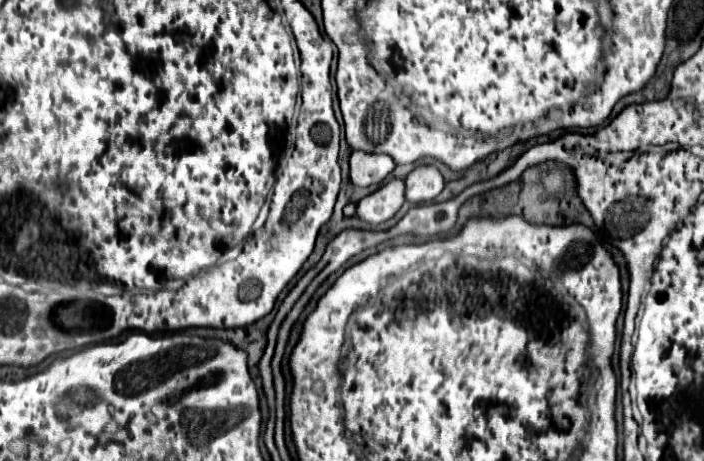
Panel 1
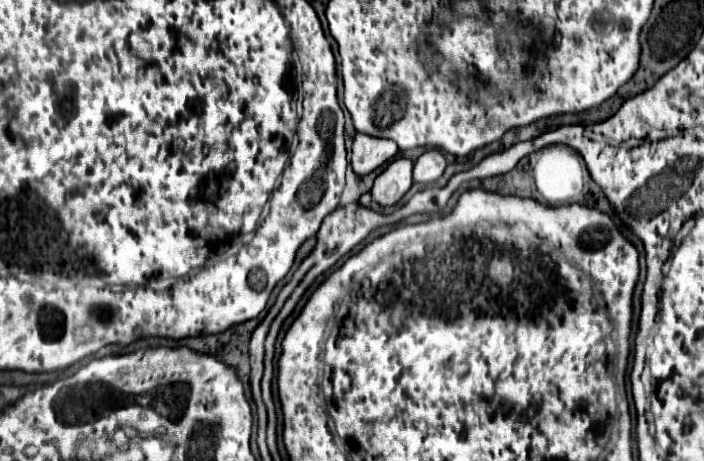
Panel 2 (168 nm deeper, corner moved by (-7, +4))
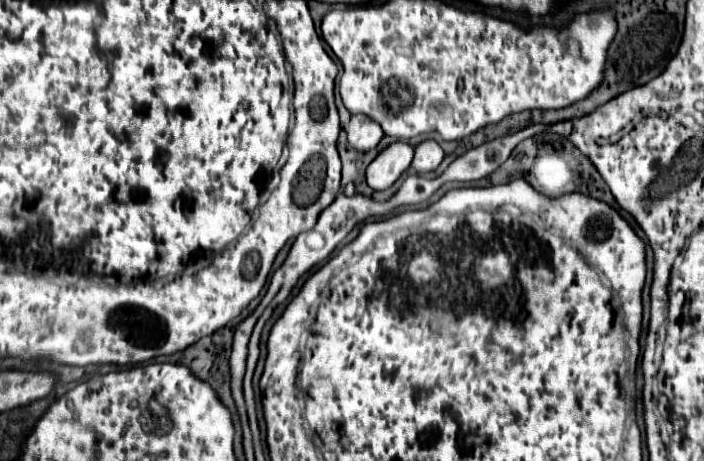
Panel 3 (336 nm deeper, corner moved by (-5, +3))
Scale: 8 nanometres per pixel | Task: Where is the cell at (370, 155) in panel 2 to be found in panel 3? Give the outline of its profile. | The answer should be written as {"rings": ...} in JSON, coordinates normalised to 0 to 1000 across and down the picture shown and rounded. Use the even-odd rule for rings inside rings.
{"rings":[[[503,249],[494,271],[494,310],[509,332],[523,332],[526,323],[534,323],[543,306],[545,284],[537,267],[528,267],[520,249]]]}

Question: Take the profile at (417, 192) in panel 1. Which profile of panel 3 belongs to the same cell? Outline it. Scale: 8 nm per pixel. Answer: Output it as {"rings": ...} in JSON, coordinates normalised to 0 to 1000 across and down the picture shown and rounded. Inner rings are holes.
{"rings":[[[599,306],[588,323],[585,362],[591,367],[591,375],[611,375],[622,367],[628,345],[631,345],[631,328],[619,306]]]}

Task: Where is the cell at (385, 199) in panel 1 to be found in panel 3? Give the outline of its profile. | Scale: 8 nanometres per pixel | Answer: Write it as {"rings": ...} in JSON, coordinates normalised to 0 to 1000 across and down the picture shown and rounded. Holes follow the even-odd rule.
{"rings":[[[557,310],[548,319],[520,367],[520,393],[531,414],[554,410],[571,375],[580,371],[588,341],[588,323],[580,310]]]}

